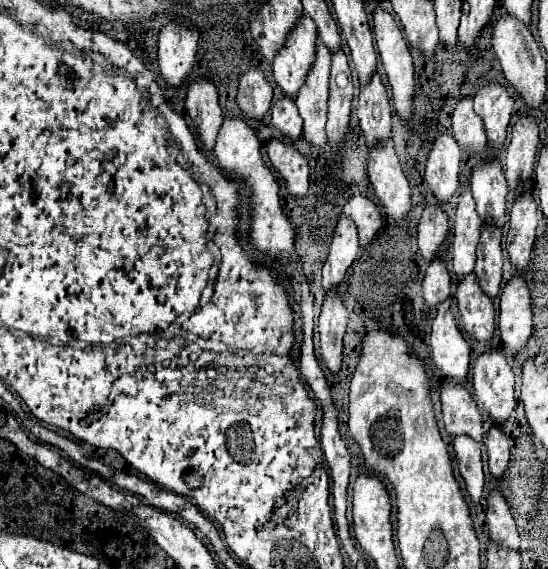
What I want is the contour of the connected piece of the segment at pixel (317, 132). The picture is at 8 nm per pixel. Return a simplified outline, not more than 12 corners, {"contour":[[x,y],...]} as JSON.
{"contour":[[319,41],[317,59],[295,103],[305,141],[327,143],[331,53]]}

